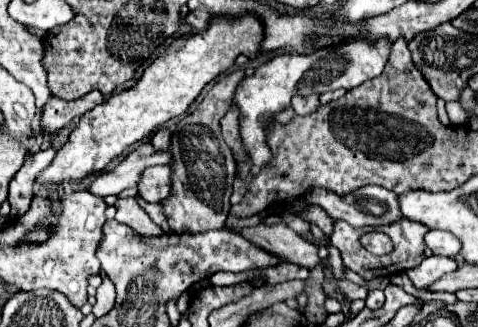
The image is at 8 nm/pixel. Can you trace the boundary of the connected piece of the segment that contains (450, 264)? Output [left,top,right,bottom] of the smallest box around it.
[407,255,457,291]

